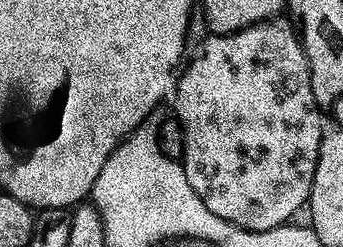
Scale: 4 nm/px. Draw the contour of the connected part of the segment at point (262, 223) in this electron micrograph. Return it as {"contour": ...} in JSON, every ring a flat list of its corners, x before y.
{"contour":[[275,17,252,27,245,27,242,31,234,31,230,35,207,34,202,48,194,55,190,64,185,64,184,70,177,76,178,92,174,95,174,103,178,106,176,118,182,124,182,132,186,138,186,148,180,160,182,168,186,170,188,185,196,189,200,201,216,213,216,217,224,217,224,221,232,221,249,231,267,231,273,227,281,227,282,224,291,222,298,210,307,206,312,189,312,177,316,173,316,161,320,153,320,145,324,138,322,131,322,115,320,105,312,97,312,81,310,80,310,63,302,48,302,40,296,30,295,24,289,18]]}

